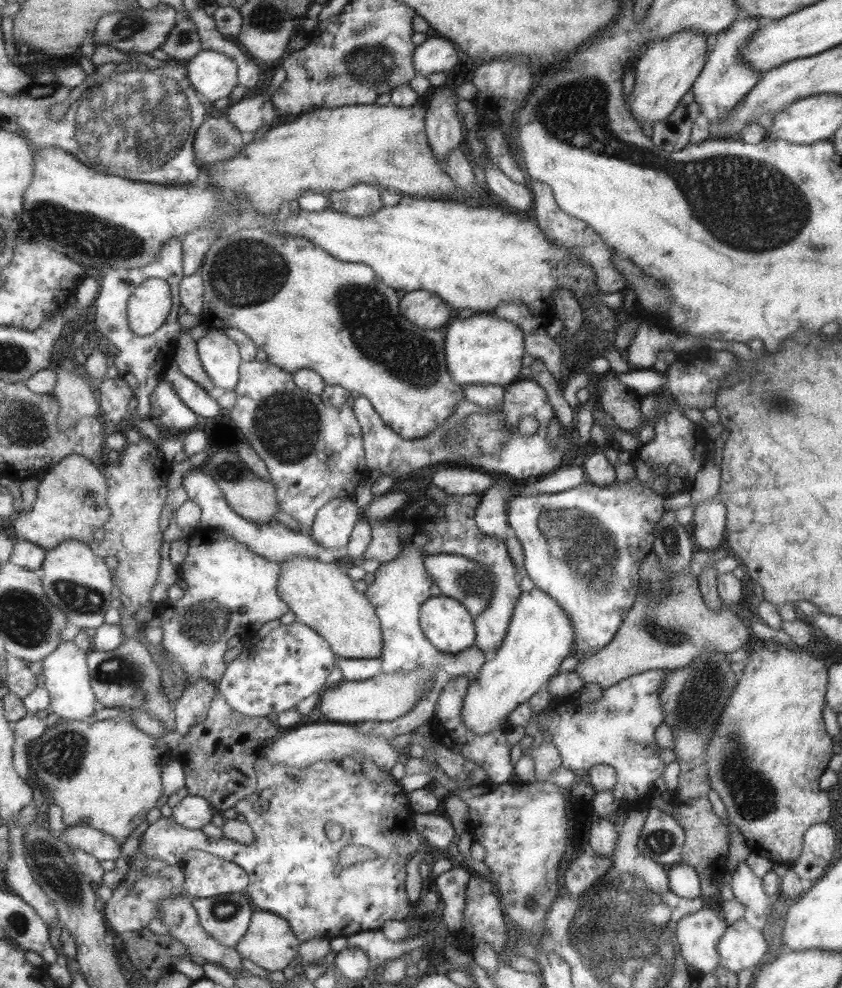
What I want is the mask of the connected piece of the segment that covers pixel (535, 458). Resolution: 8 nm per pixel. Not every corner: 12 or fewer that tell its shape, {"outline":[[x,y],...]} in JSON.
{"outline":[[536,381],[503,386],[500,408],[401,438],[359,395],[368,471],[393,480],[439,462],[510,479],[559,467],[565,431]]}

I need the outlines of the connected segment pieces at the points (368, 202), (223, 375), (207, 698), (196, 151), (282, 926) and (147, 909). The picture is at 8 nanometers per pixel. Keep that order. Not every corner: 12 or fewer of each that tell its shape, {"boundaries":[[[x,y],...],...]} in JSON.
{"boundaries":[[[355,185],[327,193],[328,206],[351,216],[381,208],[381,189]],[[208,329],[196,353],[215,388],[233,391],[242,361],[222,329]],[[197,678],[174,702],[184,735],[206,717],[215,683]],[[205,116],[192,143],[199,165],[239,154],[245,142],[224,116]],[[254,908],[234,950],[270,972],[290,966],[300,940],[283,918]],[[140,856],[102,912],[117,935],[145,928],[184,893],[179,864]]]}

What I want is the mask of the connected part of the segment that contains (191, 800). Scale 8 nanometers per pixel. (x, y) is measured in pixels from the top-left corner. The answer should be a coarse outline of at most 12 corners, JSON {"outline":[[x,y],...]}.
{"outline":[[188,794],[170,817],[199,830],[217,812],[204,798]]}

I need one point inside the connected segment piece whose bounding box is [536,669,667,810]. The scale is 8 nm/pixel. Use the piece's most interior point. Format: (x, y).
(618, 729)

